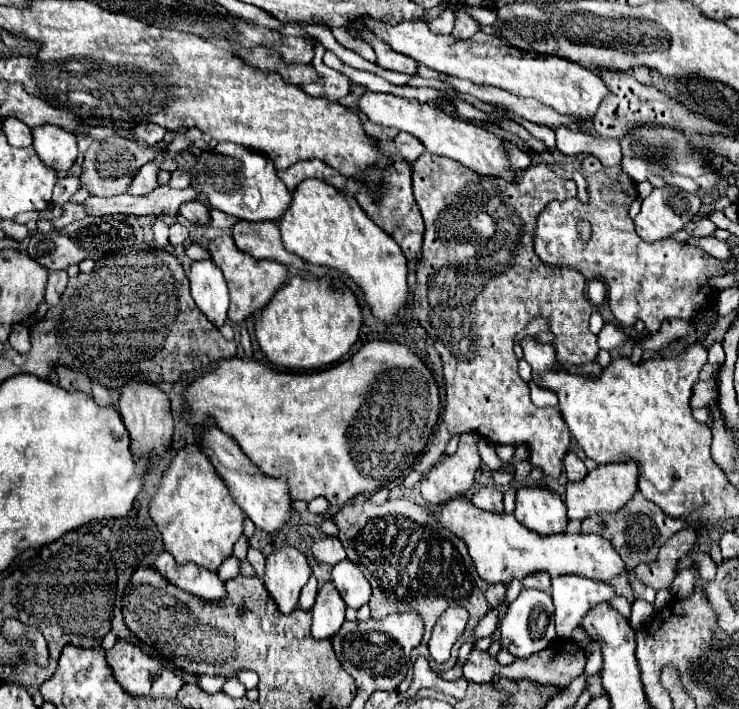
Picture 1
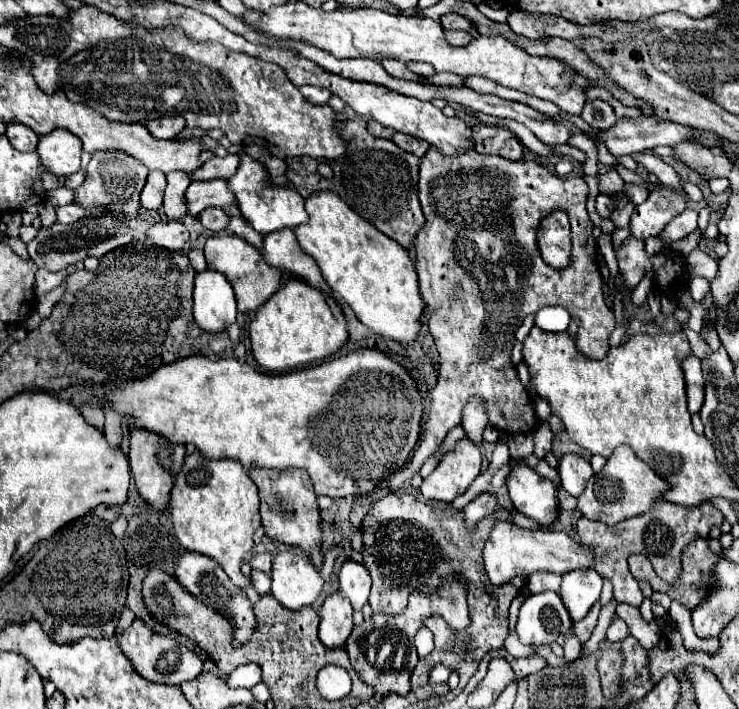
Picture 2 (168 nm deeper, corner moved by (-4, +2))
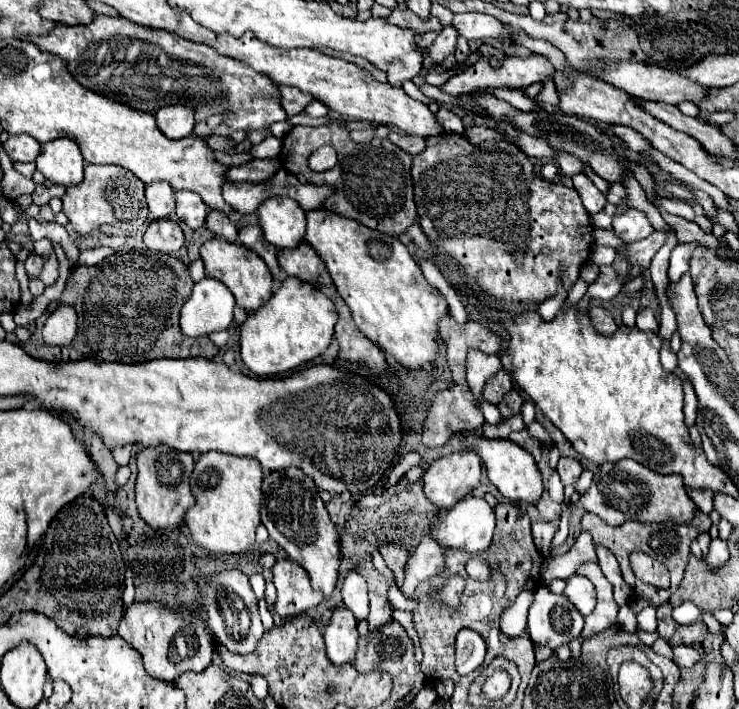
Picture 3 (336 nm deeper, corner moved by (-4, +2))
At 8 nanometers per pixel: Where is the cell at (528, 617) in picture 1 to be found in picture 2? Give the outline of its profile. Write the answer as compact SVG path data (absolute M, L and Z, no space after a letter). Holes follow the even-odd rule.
M555 591L529 595L519 611L517 633L523 643L553 643L571 627L569 611Z

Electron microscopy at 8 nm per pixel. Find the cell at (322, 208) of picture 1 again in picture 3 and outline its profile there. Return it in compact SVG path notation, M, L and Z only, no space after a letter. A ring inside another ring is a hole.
M315 209L307 211L307 235L305 241L317 251L317 255L327 265L327 271L343 297L343 301L349 305L351 315L355 319L355 325L361 333L365 333L373 343L377 343L383 351L395 357L403 367L407 369L421 369L437 355L437 321L449 311L445 297L431 287L421 267L415 263L415 259L409 255L407 247L397 239L389 235L381 235L379 231L373 231L349 217L337 215L327 209Z

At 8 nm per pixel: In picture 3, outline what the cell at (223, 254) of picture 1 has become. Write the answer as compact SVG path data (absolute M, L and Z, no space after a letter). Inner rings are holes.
M215 237L203 243L201 259L205 263L205 275L225 283L241 309L257 311L257 307L261 307L273 295L273 277L269 267L255 251L249 251L245 245Z

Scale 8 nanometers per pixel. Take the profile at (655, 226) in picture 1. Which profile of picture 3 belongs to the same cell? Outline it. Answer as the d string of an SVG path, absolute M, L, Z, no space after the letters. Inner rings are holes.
M629 209L623 215L613 219L613 231L625 243L633 243L633 241L639 241L639 239L645 239L647 235L651 235L653 225L649 223L649 219L643 211Z

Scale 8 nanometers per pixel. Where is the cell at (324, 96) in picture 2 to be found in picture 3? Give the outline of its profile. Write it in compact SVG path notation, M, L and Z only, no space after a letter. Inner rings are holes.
M279 87L281 91L281 105L289 117L301 113L311 101L313 95L303 95L303 91L297 91L297 87Z

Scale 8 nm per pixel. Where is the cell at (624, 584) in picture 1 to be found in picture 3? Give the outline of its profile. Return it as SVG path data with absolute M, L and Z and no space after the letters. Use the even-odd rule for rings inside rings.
M695 511L695 517L689 523L683 523L683 525L677 525L677 523L649 523L647 525L647 523L641 523L641 521L625 521L619 527L609 527L605 521L597 519L597 515L591 515L591 513L585 513L583 519L581 519L581 529L589 531L593 535L593 543L607 547L617 557L617 561L621 565L623 579L633 589L633 595L639 597L639 599L649 601L653 607L663 605L677 591L677 587L679 587L679 583L683 579L685 567L687 567L687 559L691 555L689 545L699 533L709 531L709 527L711 527L711 517L707 513L703 513L703 511ZM633 549L641 549L641 551L649 553L653 559L667 565L669 575L671 575L671 587L669 589L657 589L657 587L645 585L639 579L635 579L635 575L631 571L631 565L629 565L629 559L627 559L629 551L633 551Z

